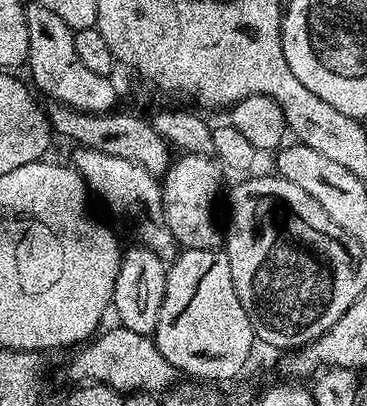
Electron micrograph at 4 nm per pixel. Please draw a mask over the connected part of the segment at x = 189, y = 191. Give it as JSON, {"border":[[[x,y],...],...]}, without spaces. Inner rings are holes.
{"border":[[[193,152],[173,159],[162,177],[164,194],[164,220],[181,249],[210,250],[225,243],[226,232],[216,221],[216,195],[220,192],[221,169],[215,159]]]}

